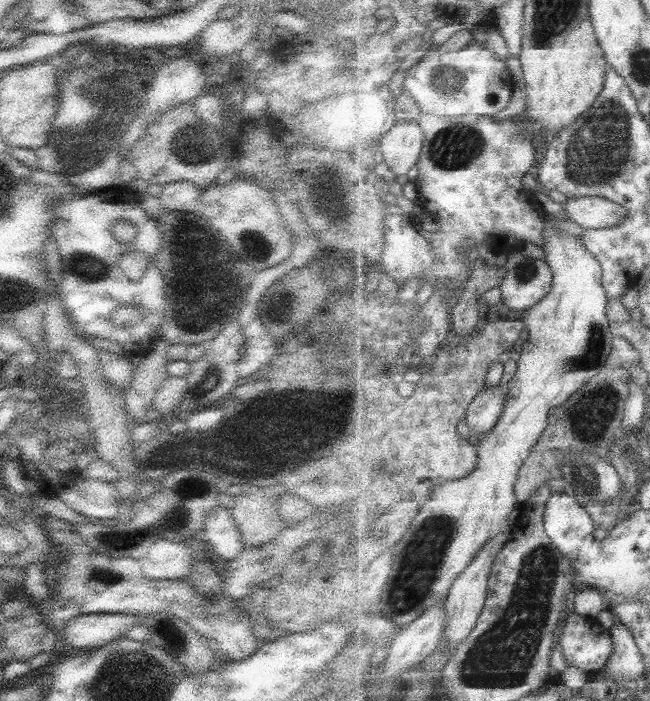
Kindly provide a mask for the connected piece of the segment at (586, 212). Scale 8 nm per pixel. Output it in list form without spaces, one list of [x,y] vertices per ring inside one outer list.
[[[601,197],[569,199],[565,209],[568,219],[585,230],[609,230],[629,220],[628,208]]]

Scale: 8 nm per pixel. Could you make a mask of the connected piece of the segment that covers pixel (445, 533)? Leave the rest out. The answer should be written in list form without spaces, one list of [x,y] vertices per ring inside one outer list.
[[[540,206],[539,209],[547,224],[547,241],[544,242],[546,243],[544,248],[546,260],[553,268],[554,288],[544,301],[522,316],[526,323],[527,335],[522,355],[518,360],[519,369],[510,381],[509,398],[498,427],[492,433],[484,435],[484,439],[478,440],[480,464],[470,476],[436,487],[434,496],[423,505],[424,510],[420,511],[412,524],[410,530],[412,536],[404,536],[404,540],[400,542],[402,548],[398,548],[392,578],[386,572],[382,572],[380,578],[386,580],[382,582],[379,578],[377,582],[377,585],[384,584],[384,588],[381,588],[383,614],[402,627],[418,620],[428,609],[446,604],[456,579],[466,572],[466,569],[471,568],[488,542],[506,532],[513,532],[510,514],[514,509],[521,507],[516,494],[516,483],[524,463],[531,457],[534,445],[550,426],[550,412],[561,408],[578,390],[582,390],[592,378],[598,376],[604,370],[606,360],[613,351],[615,332],[607,315],[611,298],[603,281],[605,275],[603,263],[584,246],[580,236],[554,232],[548,224],[548,217],[551,214]]]

